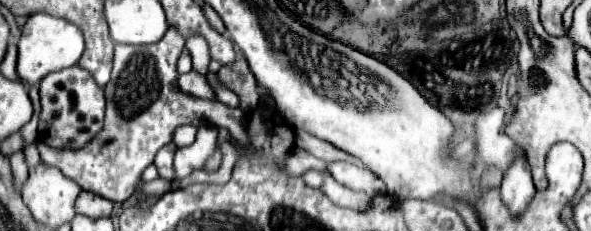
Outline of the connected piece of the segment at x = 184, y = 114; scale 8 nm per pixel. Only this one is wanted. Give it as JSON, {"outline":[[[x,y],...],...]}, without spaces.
{"outline":[[[169,27],[163,39],[153,45],[115,45],[115,67],[111,81],[105,85],[105,129],[87,143],[87,147],[77,151],[51,149],[39,141],[41,161],[45,165],[59,167],[81,189],[93,191],[109,201],[123,203],[135,193],[141,173],[153,163],[155,153],[163,145],[171,143],[171,135],[179,125],[227,127],[231,135],[245,145],[247,131],[245,113],[241,109],[233,109],[215,99],[191,97],[179,89],[177,59],[183,47],[183,35],[173,27]]]}

